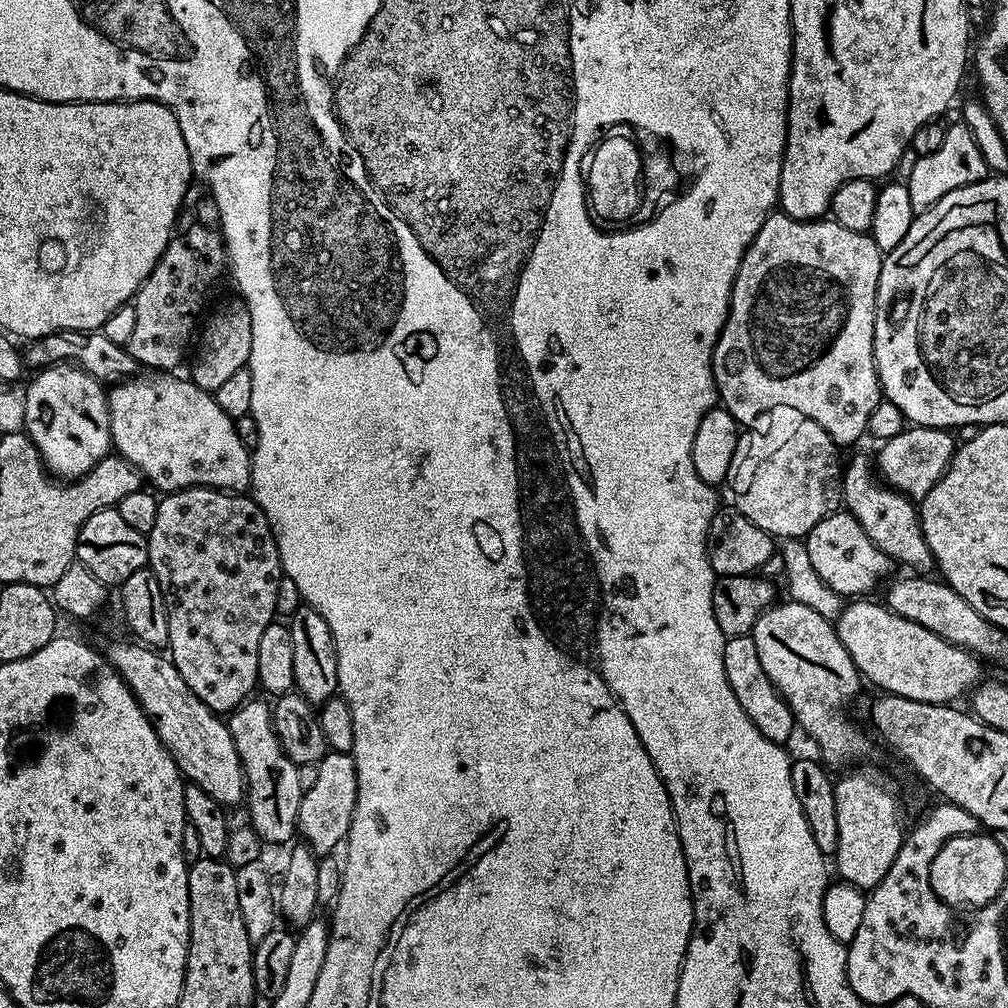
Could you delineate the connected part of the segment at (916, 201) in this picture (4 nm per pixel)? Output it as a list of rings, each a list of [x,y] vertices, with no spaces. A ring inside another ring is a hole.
[[[963,122],[949,123],[942,146],[938,146],[934,154],[916,156],[913,161],[906,183],[910,194],[910,206],[916,214],[932,208],[939,200],[946,198],[946,194],[985,179],[990,172],[986,158],[982,158],[982,150],[978,150],[978,142],[971,128]]]

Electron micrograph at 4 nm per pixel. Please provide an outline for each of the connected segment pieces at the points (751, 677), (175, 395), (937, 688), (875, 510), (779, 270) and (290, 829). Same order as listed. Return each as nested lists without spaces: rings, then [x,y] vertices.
[[[751,635],[729,636],[724,641],[724,669],[730,690],[734,690],[734,698],[738,698],[738,706],[746,710],[746,718],[758,726],[758,730],[770,742],[781,746],[787,745],[792,731],[798,725],[790,706],[781,698],[776,687],[766,678],[766,670],[762,670],[762,662],[758,662],[758,646],[754,646]]]
[[[137,374],[127,380],[120,381],[108,392],[108,417],[110,418],[110,430],[112,431],[112,448],[123,459],[127,460],[145,481],[153,484],[153,489],[161,488],[161,493],[178,492],[181,488],[219,488],[227,490],[233,494],[244,494],[249,491],[252,483],[252,457],[250,449],[242,446],[242,438],[238,438],[236,422],[231,420],[218,406],[215,395],[206,390],[202,390],[198,385],[192,383],[191,379],[179,380],[176,374]]]
[[[856,598],[845,603],[840,615],[835,617],[834,627],[861,677],[865,681],[873,680],[881,693],[927,704],[947,704],[956,702],[981,679],[982,664],[976,656],[944,641],[918,622],[900,617],[883,603],[875,604],[868,599],[872,598]]]
[[[856,456],[852,461],[847,461],[842,472],[844,494],[842,504],[847,511],[870,534],[870,538],[881,550],[891,557],[893,561],[909,564],[917,573],[927,573],[927,568],[933,567],[934,561],[930,548],[926,546],[926,538],[920,529],[918,508],[903,492],[895,491],[883,483],[877,482],[874,477],[874,468],[864,456]]]
[[[783,210],[773,211],[771,216],[762,222],[758,234],[752,239],[752,244],[744,251],[742,262],[736,271],[736,277],[732,283],[732,298],[728,302],[728,317],[724,323],[724,329],[716,345],[712,347],[712,377],[716,380],[716,391],[719,403],[736,419],[737,425],[752,426],[760,415],[771,413],[773,408],[790,406],[798,410],[798,414],[806,414],[830,438],[838,445],[852,444],[861,435],[868,431],[870,414],[874,414],[874,406],[878,406],[882,399],[880,391],[880,379],[876,373],[874,362],[874,322],[876,321],[876,291],[878,290],[878,278],[882,253],[880,247],[873,242],[868,232],[855,232],[846,230],[831,218],[819,220],[795,220],[787,216]]]
[[[249,698],[227,717],[226,723],[234,750],[238,750],[240,765],[244,771],[246,785],[247,823],[268,844],[284,844],[298,832],[296,819],[304,797],[302,786],[298,786],[300,769],[285,754],[272,728],[272,709],[266,703]]]

